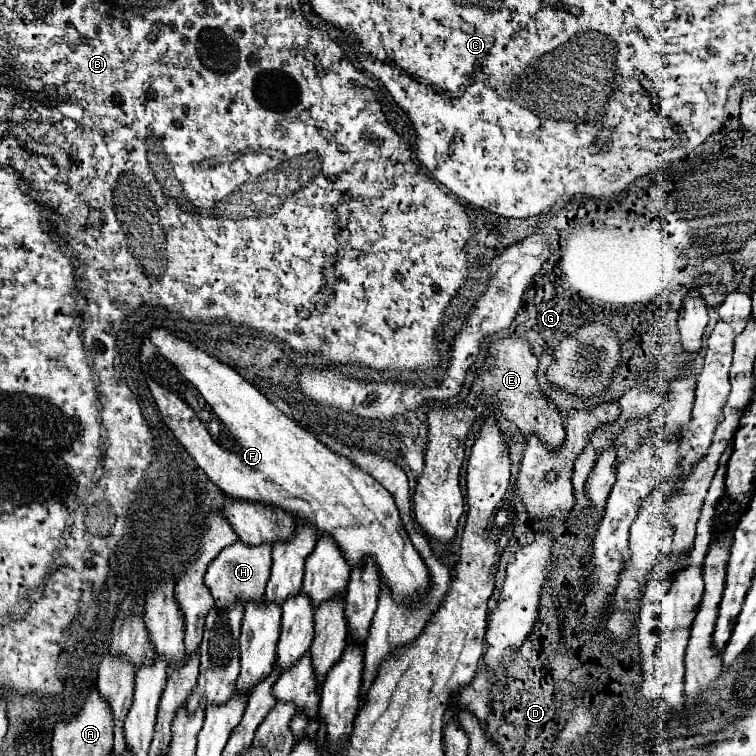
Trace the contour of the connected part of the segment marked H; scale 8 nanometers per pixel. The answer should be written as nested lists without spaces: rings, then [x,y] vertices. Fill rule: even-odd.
[[[233,542],[223,548],[219,556],[209,564],[205,574],[205,584],[215,598],[217,608],[229,608],[239,596],[243,602],[261,600],[265,594],[265,584],[271,572],[271,546],[245,546],[245,542]]]

